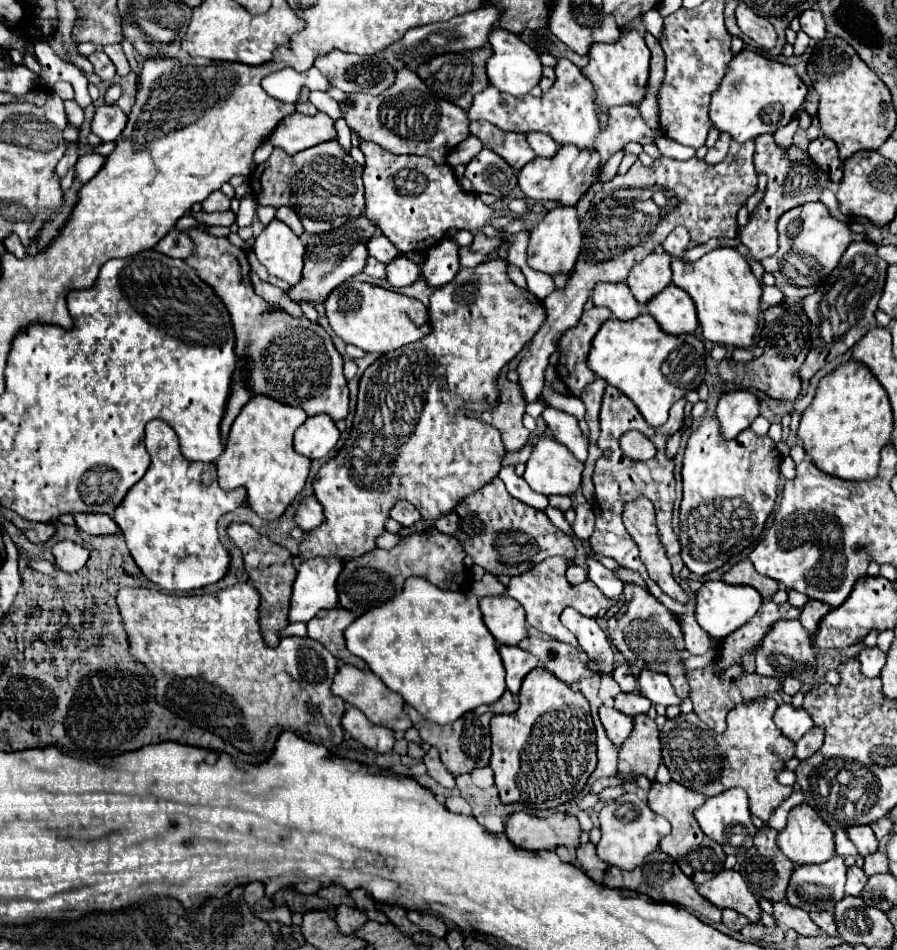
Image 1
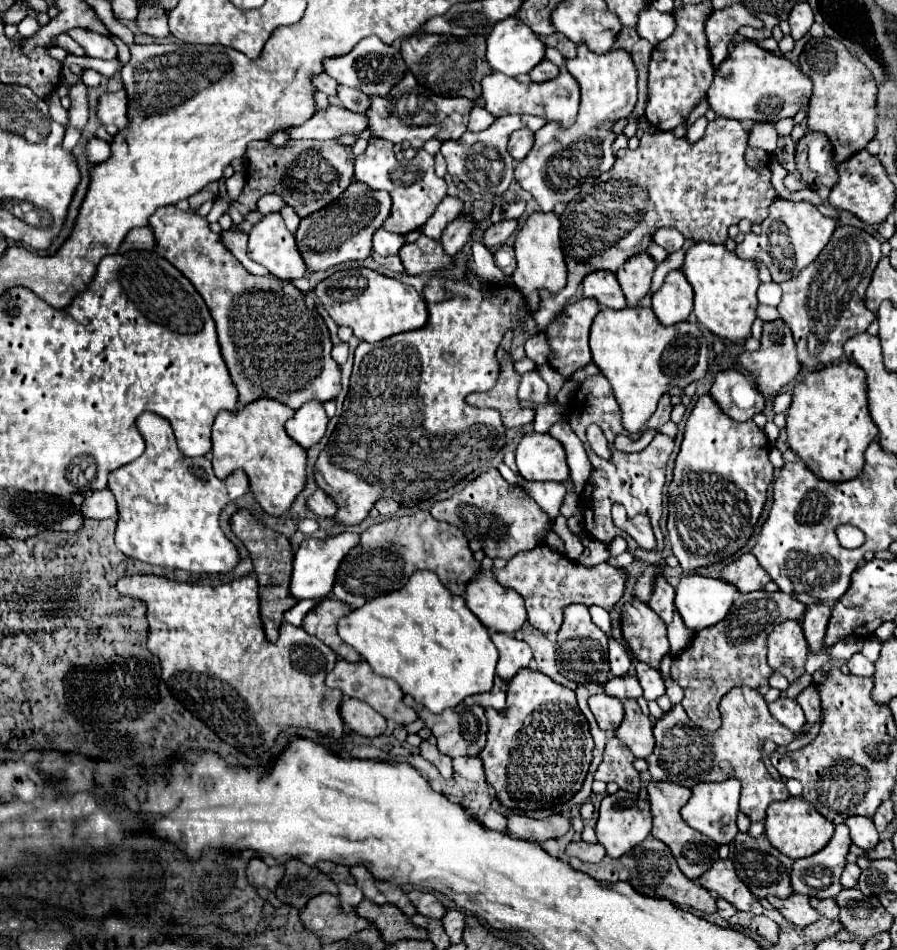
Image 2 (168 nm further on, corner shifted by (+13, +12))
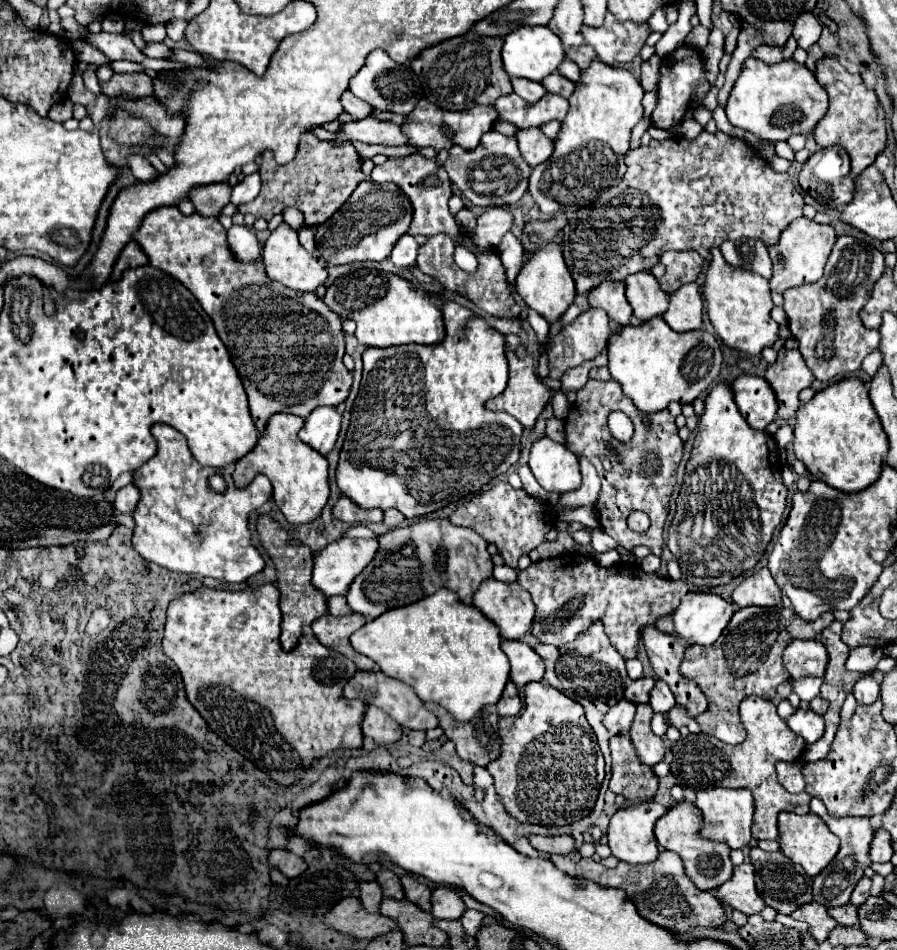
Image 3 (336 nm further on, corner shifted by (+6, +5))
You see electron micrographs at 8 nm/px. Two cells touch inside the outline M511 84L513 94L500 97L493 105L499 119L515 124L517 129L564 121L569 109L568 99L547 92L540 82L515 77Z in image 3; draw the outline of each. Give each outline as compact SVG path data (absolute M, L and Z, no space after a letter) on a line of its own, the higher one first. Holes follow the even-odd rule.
M515 77L511 79L511 84L513 85L513 93L531 103L542 99L548 93L546 88L543 88L542 83L530 82L528 79Z
M548 92L542 99L531 103L513 93L500 97L493 106L499 119L515 124L517 129L528 129L551 121L564 121L569 102L562 96Z

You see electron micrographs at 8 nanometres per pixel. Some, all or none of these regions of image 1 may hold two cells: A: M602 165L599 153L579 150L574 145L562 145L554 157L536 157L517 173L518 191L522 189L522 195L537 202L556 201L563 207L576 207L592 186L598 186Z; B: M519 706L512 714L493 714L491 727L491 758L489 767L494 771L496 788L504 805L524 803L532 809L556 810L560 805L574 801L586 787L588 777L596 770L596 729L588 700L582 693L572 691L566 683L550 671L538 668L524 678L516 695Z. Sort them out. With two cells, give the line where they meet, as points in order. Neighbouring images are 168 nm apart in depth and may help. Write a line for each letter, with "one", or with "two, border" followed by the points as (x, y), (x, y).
A: one
B: one

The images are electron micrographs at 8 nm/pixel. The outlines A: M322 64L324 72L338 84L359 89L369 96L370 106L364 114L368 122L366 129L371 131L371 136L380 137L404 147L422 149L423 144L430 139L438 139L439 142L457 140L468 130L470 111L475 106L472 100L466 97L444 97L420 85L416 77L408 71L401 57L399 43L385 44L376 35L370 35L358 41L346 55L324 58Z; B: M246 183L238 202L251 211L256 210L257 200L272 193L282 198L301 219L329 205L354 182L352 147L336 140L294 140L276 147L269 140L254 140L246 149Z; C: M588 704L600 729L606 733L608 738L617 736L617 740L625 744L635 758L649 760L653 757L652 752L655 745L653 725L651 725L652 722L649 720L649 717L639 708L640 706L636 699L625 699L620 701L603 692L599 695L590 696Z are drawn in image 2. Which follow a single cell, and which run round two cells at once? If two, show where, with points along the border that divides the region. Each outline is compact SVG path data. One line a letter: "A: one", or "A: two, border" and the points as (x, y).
A: two, border (407, 69), (387, 93), (369, 96)
B: one
C: two, border (622, 701), (623, 718), (614, 731), (615, 735)

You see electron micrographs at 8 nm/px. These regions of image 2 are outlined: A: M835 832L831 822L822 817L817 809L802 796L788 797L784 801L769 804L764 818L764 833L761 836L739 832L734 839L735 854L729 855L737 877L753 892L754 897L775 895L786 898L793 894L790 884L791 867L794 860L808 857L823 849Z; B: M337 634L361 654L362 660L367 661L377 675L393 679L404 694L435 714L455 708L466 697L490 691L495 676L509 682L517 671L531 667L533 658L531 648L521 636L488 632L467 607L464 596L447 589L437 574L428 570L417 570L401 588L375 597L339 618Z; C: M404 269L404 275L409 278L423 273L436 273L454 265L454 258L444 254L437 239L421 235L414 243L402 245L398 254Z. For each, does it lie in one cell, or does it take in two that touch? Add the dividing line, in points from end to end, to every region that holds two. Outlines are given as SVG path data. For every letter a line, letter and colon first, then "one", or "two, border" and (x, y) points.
A: two, border (764, 831), (768, 842), (782, 854), (788, 855), (793, 860)
B: two, border (491, 633), (489, 635), (490, 639), (497, 651), (496, 675)
C: one

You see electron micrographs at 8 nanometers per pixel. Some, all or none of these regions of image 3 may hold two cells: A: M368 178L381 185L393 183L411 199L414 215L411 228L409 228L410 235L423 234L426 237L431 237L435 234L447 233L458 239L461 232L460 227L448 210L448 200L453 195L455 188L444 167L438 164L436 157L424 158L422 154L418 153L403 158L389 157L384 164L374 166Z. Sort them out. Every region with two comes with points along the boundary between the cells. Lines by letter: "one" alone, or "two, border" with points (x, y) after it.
A: one

